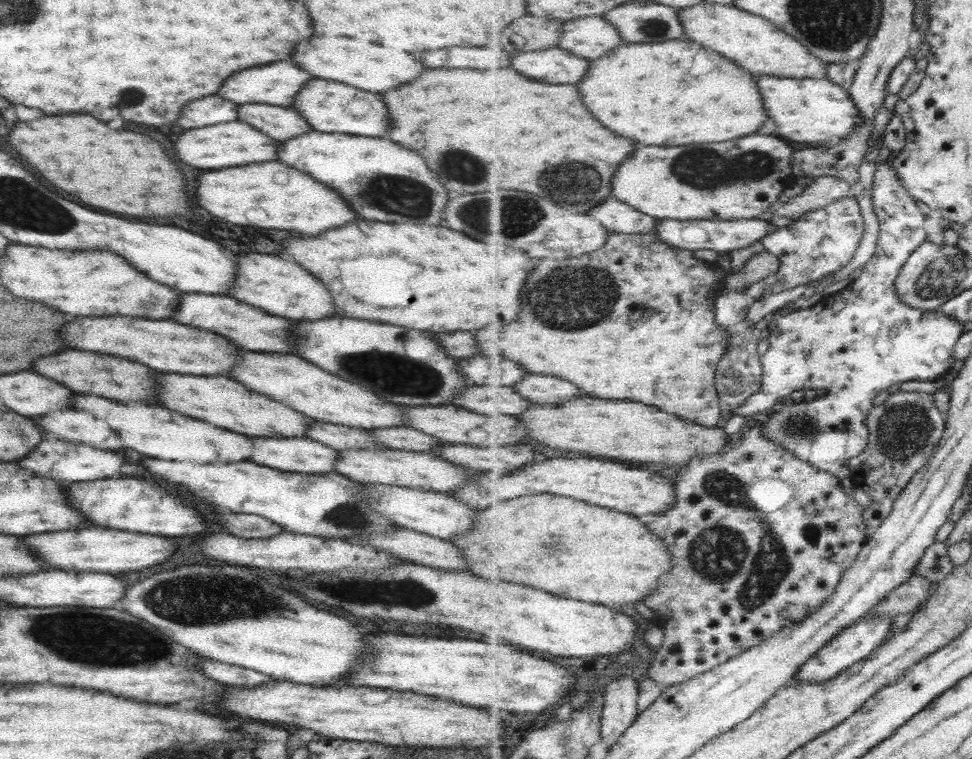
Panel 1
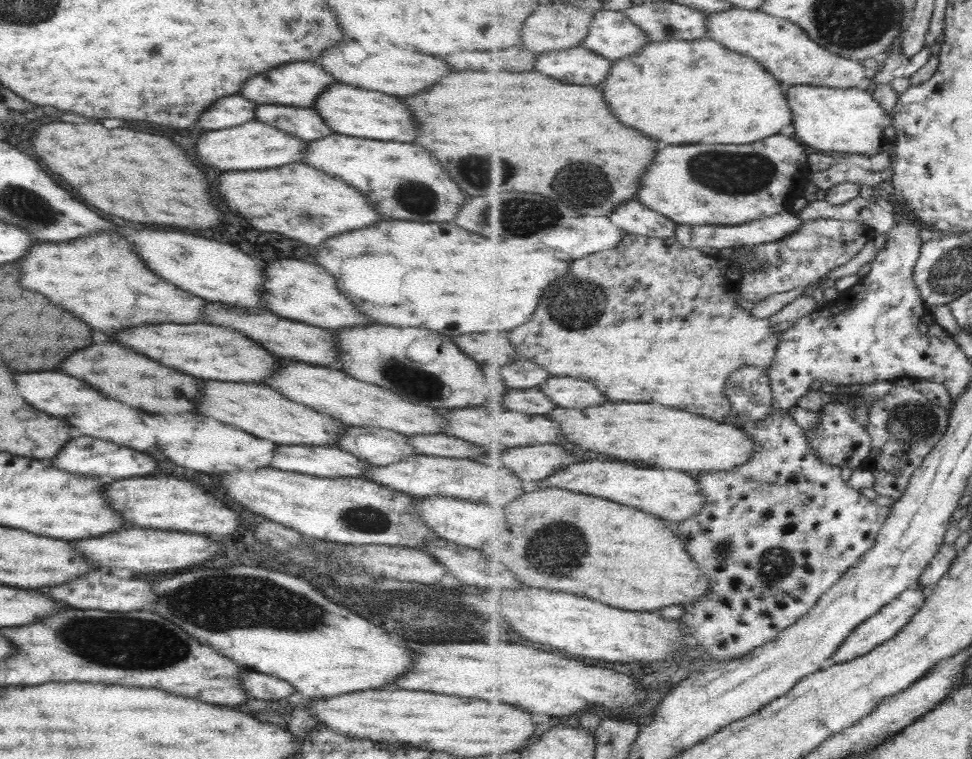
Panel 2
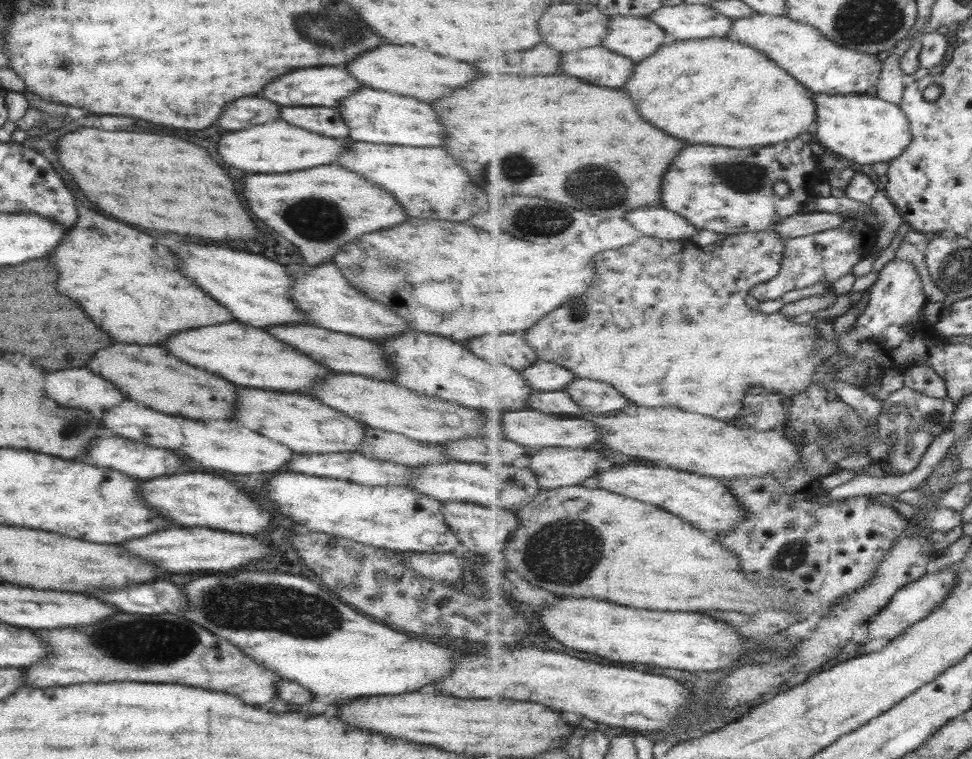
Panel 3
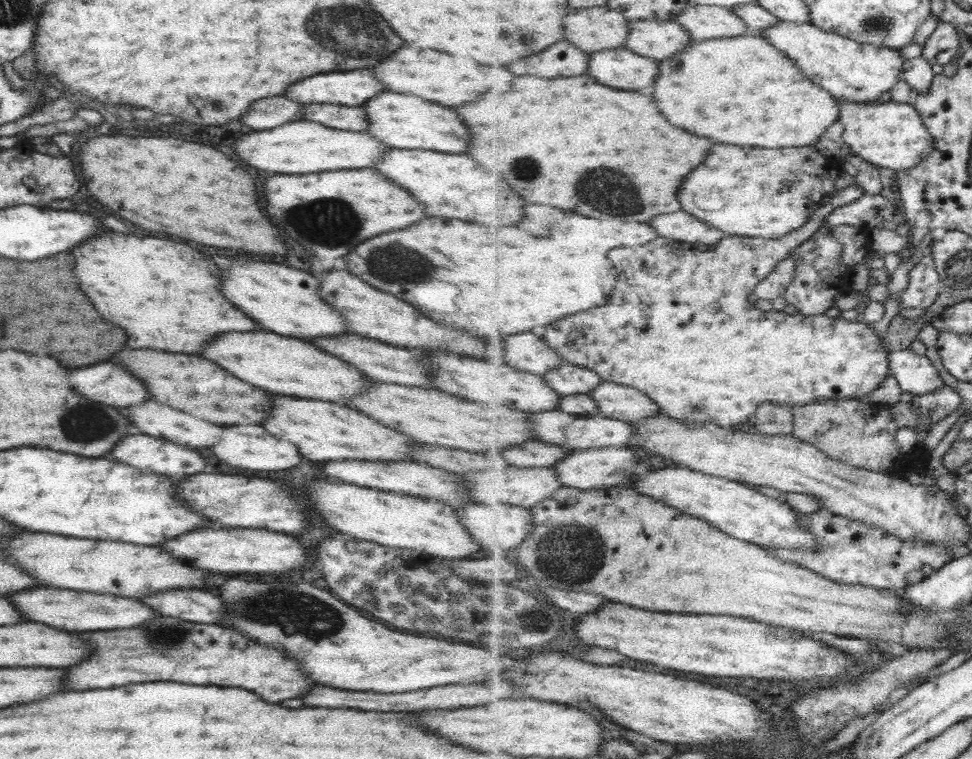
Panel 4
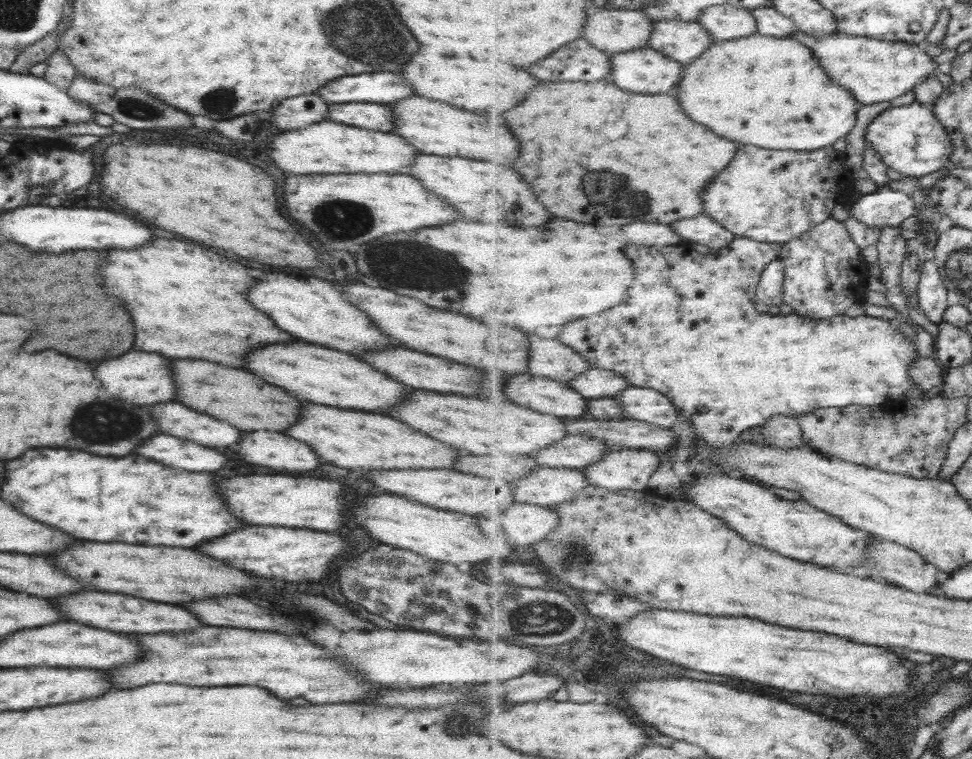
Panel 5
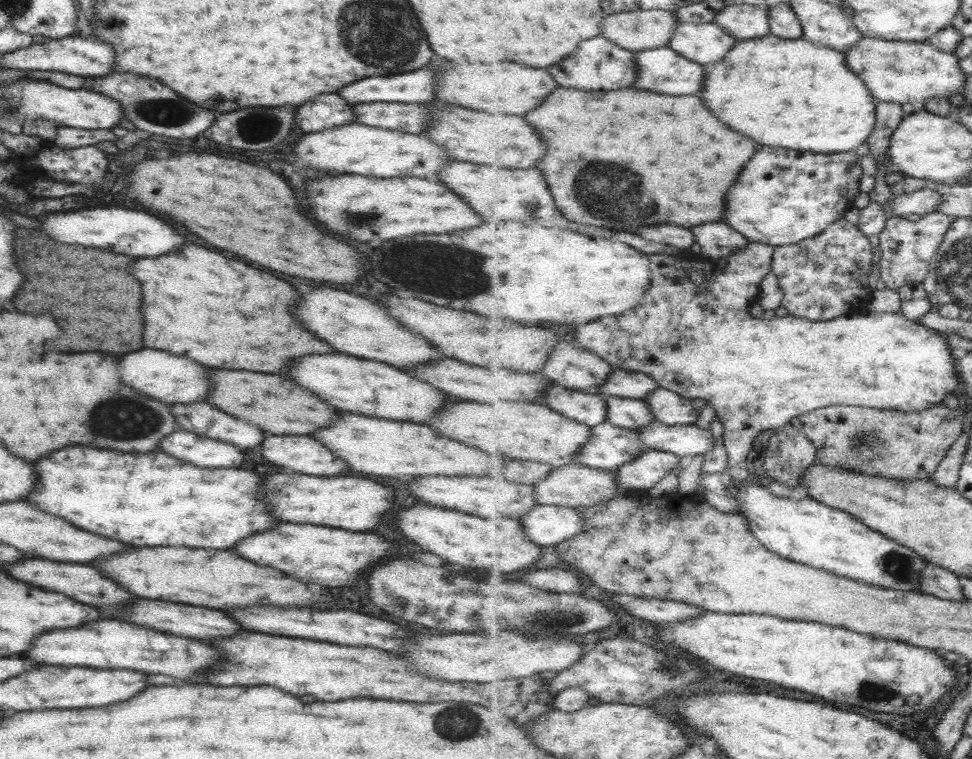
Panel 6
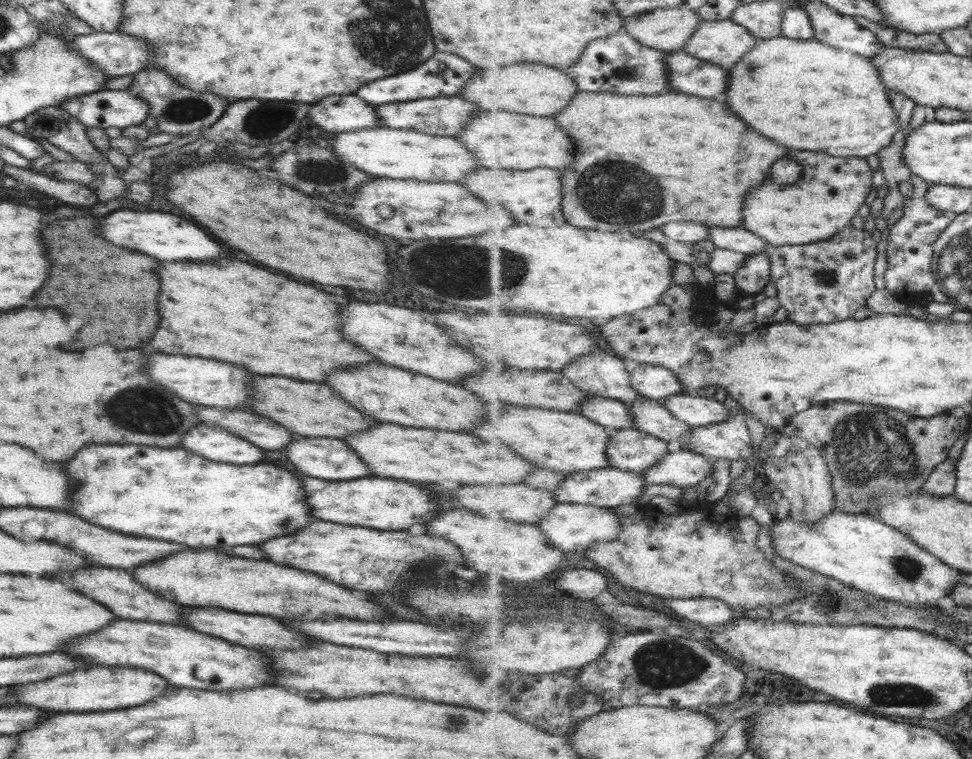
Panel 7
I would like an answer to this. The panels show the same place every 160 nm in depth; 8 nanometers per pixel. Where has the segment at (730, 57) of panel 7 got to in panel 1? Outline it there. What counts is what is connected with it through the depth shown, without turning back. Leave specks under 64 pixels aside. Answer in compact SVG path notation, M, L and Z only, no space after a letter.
M597 15L568 20L558 47L592 60L615 51L623 43L623 36L616 25L603 15Z

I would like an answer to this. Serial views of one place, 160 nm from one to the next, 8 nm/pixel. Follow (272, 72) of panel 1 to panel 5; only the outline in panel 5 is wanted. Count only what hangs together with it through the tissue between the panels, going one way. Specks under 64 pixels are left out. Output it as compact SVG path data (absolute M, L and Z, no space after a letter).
M373 72L329 80L329 84L317 88L315 94L321 96L323 102L327 104L347 104L347 102L387 104L411 96L411 88L401 80L399 74Z

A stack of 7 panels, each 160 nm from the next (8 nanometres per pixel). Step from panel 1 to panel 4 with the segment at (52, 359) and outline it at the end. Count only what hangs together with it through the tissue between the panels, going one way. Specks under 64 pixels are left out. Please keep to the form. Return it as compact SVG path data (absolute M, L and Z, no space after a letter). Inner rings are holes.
M121 350L111 356L111 364L121 366L131 376L143 382L147 388L149 400L159 404L167 404L173 410L181 410L185 414L209 420L211 424L259 424L265 414L269 412L269 396L253 388L229 372L219 368L217 364L185 354L171 354L171 352L155 352L155 350ZM149 382L149 384L147 384Z

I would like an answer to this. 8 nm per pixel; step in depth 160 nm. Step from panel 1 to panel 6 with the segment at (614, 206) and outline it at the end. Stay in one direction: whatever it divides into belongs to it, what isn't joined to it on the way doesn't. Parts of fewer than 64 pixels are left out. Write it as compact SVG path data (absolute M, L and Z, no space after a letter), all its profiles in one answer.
M709 221L690 229L695 233L696 243L701 246L700 255L717 262L723 262L735 250L745 248L750 241L723 221Z

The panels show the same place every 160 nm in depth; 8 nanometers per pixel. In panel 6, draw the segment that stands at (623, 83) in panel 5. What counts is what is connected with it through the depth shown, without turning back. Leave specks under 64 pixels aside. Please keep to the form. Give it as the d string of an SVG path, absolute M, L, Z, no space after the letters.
M669 46L636 51L636 63L639 76L635 89L657 91L672 96L699 95L705 89L705 80L709 78L707 66L681 56L681 53Z

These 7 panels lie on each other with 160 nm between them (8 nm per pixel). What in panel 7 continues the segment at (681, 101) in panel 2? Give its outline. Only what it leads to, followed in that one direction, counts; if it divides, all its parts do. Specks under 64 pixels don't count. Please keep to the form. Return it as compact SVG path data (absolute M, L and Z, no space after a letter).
M781 36L757 41L756 46L731 69L731 84L724 101L763 136L769 136L779 144L789 144L789 148L830 156L866 158L877 155L901 131L901 118L872 59L823 44L815 38L797 40Z

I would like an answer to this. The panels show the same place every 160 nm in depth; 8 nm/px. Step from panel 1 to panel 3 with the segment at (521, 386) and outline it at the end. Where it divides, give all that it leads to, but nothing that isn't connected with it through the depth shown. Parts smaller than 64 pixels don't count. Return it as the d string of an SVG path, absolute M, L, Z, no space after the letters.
M578 378L565 391L579 404L582 410L596 415L612 415L634 404L612 384L599 380Z

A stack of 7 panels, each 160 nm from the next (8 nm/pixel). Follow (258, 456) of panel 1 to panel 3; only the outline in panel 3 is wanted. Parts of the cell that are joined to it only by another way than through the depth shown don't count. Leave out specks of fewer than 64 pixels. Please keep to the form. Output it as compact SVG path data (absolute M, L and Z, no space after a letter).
M357 451L335 452L335 454L301 454L287 462L289 472L349 481L363 486L408 486L408 476L412 467L385 462L363 456Z

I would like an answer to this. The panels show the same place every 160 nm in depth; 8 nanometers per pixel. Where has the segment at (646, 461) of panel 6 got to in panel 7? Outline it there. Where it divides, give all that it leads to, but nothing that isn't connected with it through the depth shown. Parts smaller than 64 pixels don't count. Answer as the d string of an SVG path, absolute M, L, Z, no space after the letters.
M672 449L665 460L644 471L648 484L668 484L683 487L696 486L713 472L713 465L703 454Z

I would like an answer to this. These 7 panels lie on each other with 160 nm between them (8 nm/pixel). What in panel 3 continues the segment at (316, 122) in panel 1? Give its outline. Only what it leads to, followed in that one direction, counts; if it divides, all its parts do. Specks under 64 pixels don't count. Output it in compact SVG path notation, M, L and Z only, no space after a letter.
M359 88L357 92L345 96L341 104L337 104L337 112L343 118L349 132L347 138L356 142L386 144L399 146L441 146L443 130L437 122L429 104L421 104L413 98L379 92L371 88Z

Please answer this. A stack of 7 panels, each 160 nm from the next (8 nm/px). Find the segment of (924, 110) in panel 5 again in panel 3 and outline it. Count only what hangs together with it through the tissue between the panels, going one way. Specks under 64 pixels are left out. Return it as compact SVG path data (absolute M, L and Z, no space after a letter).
M815 93L817 102L816 141L828 152L859 165L887 162L903 156L913 144L912 122L897 104L866 95Z

